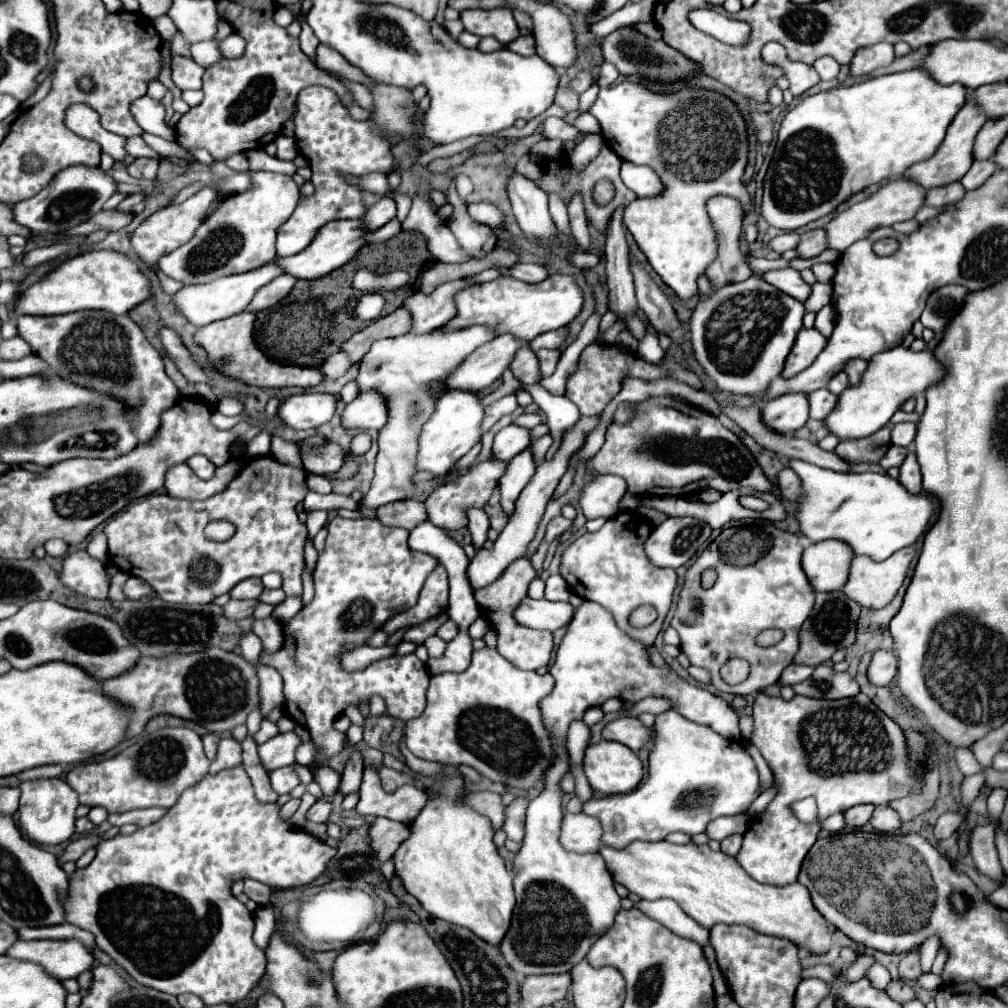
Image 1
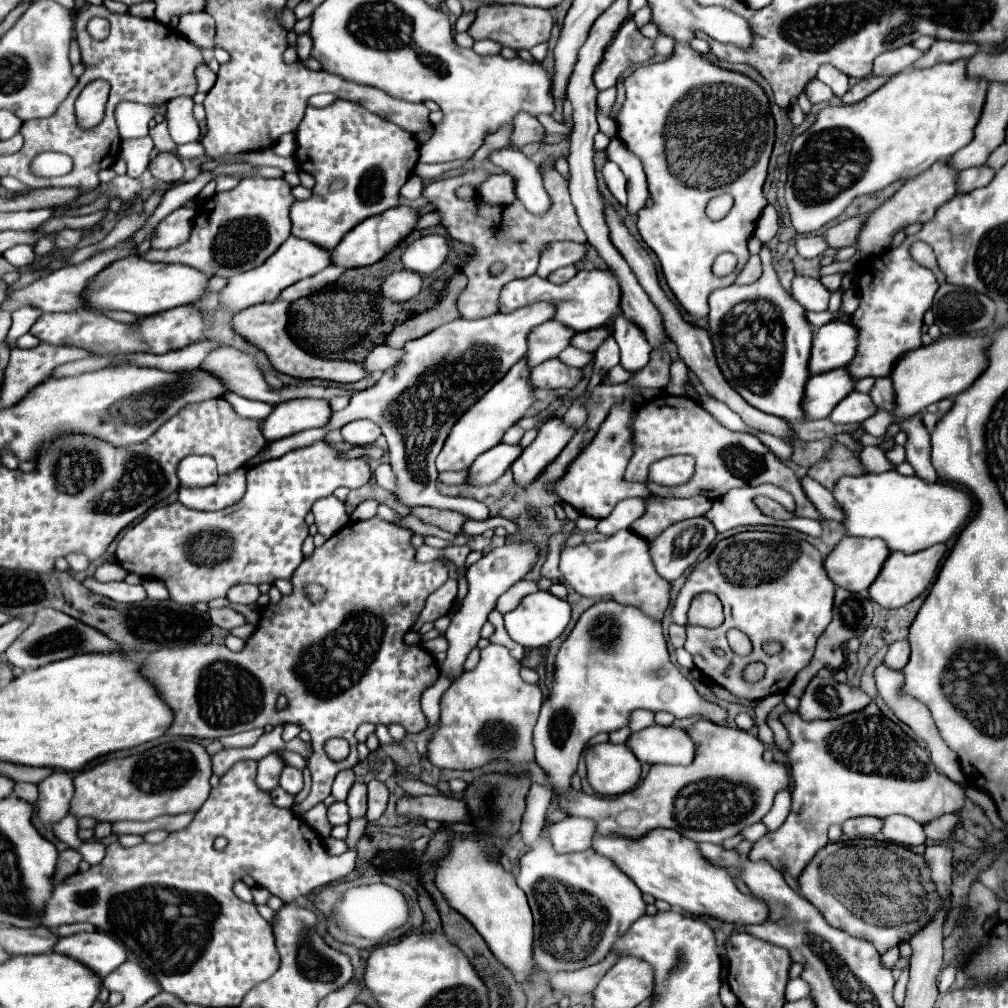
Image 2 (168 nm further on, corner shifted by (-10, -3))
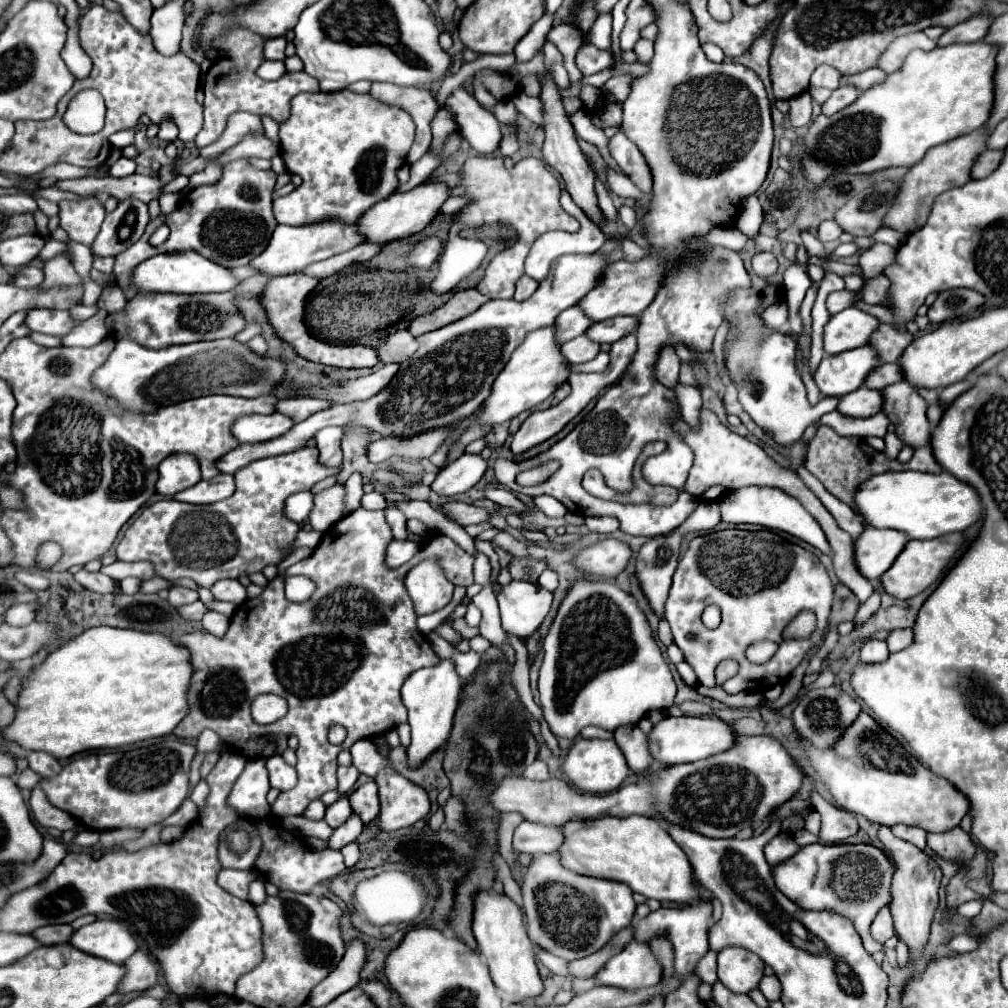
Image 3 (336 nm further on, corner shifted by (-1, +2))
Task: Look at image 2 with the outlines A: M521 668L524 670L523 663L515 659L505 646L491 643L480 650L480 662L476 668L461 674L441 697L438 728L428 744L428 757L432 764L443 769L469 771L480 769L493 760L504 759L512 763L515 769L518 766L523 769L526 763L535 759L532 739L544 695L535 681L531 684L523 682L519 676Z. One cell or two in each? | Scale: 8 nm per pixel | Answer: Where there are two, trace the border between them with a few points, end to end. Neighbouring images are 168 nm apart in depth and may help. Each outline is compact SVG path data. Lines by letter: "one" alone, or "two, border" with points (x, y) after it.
A: one

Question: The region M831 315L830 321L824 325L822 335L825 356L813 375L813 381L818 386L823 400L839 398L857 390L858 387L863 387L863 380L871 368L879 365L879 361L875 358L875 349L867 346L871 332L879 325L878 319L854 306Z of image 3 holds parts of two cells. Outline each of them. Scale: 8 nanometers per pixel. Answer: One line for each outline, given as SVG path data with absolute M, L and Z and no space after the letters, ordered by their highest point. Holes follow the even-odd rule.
M854 306L831 314L824 325L823 351L827 355L839 355L857 347L867 346L871 332L878 327L876 317Z
M869 346L857 347L839 355L825 354L823 358L813 375L823 400L839 398L863 387L863 380L871 368L879 365L875 349Z

